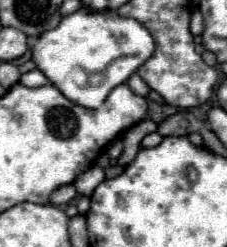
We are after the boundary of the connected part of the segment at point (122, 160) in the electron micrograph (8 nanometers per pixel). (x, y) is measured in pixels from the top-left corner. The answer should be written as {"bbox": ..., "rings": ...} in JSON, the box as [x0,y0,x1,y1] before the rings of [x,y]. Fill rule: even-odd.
{"bbox":[117,120,157,166],"rings":[[[143,120],[143,122],[131,126],[131,128],[123,134],[123,154],[119,156],[117,164],[119,164],[119,166],[131,164],[131,162],[135,160],[137,152],[141,150],[141,140],[143,140],[147,134],[155,132],[155,130],[157,130],[157,124],[151,122],[151,120]]]}

